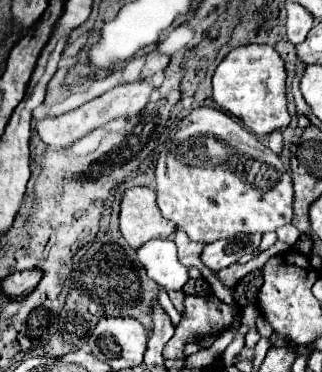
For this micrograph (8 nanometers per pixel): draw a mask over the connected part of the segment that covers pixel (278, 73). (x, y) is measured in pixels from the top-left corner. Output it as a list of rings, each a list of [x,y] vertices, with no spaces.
[[[249,44],[231,50],[213,74],[213,100],[239,118],[251,132],[267,136],[273,130],[285,128],[291,122],[287,112],[287,88],[285,88],[285,66],[283,58],[265,44]]]

